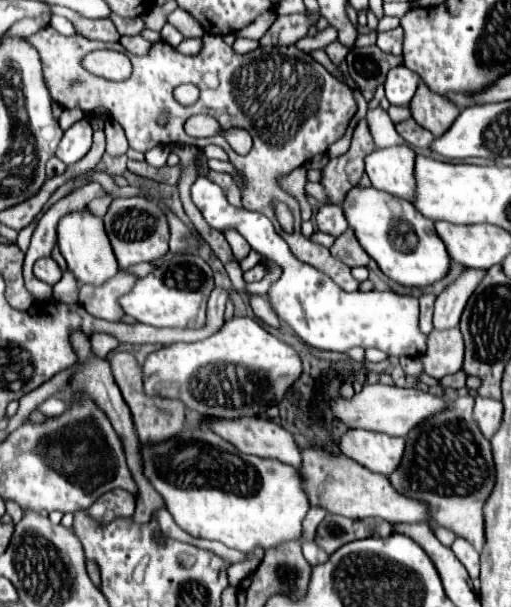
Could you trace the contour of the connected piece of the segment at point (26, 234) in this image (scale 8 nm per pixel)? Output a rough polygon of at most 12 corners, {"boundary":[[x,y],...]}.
{"boundary":[[38,220],[18,232],[16,244],[23,253],[29,247]]}

